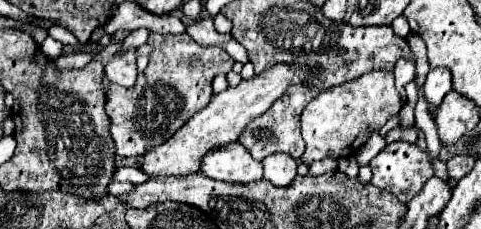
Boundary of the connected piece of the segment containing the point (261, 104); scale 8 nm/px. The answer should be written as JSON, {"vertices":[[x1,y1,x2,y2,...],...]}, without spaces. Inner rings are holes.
{"vertices":[[279,64,269,70,265,70,259,76,253,76,251,80,241,80,237,88,227,88,221,94,215,94,213,100,199,110,189,122,185,122,183,128,179,128,177,134,167,138,167,142,155,146,153,150,145,152,139,158,139,168,149,176,189,176,201,170,201,158,229,142,237,142,241,130,251,122,251,118,263,114,269,110,269,106,285,94,287,86,299,82,307,84,309,68,295,68,289,64]]}

